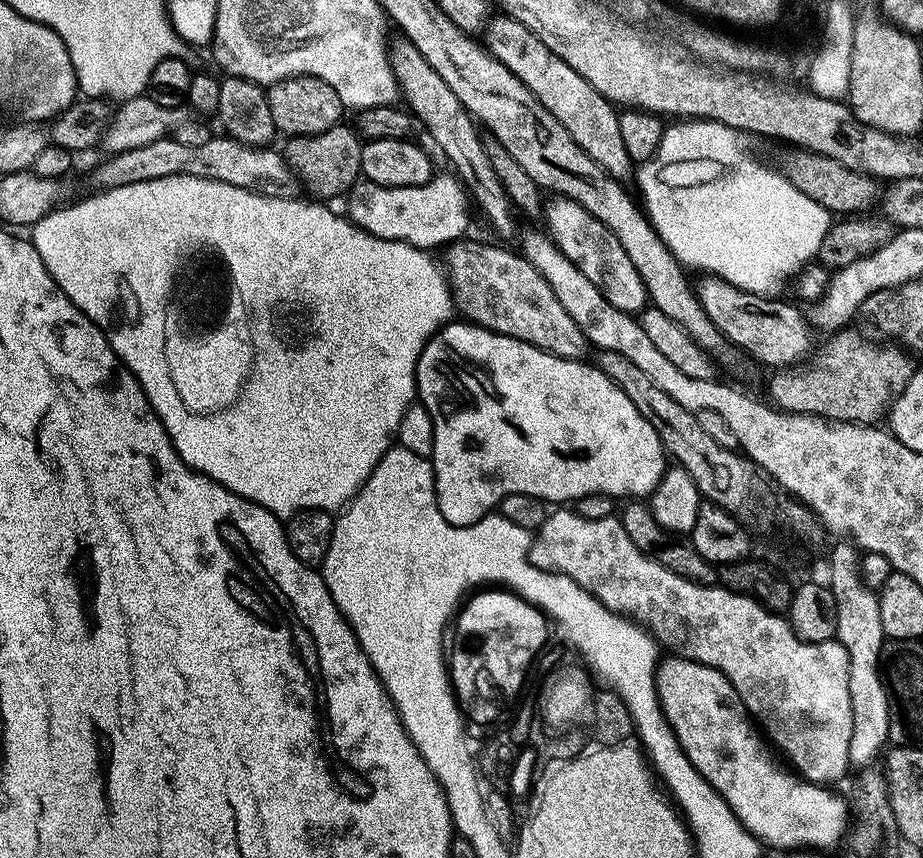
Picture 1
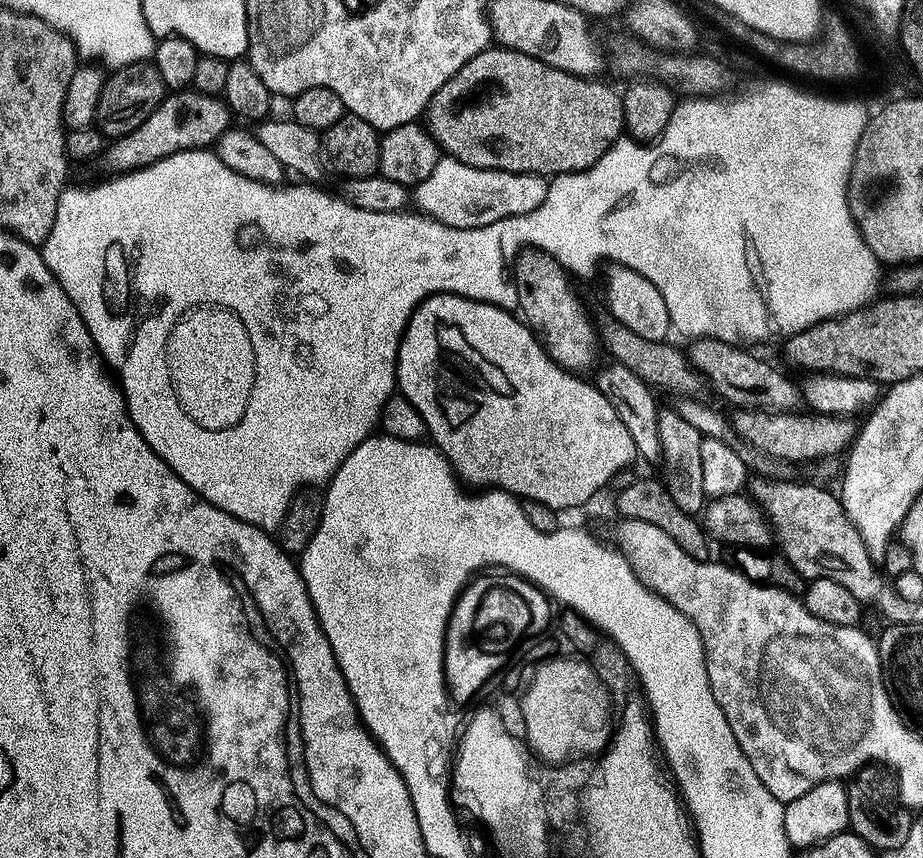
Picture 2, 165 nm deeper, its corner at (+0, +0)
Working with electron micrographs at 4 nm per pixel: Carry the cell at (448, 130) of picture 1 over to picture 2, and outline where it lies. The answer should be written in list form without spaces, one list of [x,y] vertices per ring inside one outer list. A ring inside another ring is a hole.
[[[525,246],[514,257],[510,280],[516,285],[519,315],[543,344],[548,357],[568,372],[584,374],[587,368],[595,369],[596,355],[601,355],[602,343],[590,308],[588,312],[579,294],[572,289],[573,281],[566,269],[550,254]]]

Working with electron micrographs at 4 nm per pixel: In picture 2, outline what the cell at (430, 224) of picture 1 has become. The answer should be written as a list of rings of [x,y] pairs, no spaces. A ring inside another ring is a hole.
[[[445,155],[434,166],[434,174],[415,185],[414,202],[423,215],[451,228],[481,228],[511,216],[530,214],[548,193],[549,181],[532,172],[499,172],[489,168],[475,168]]]

